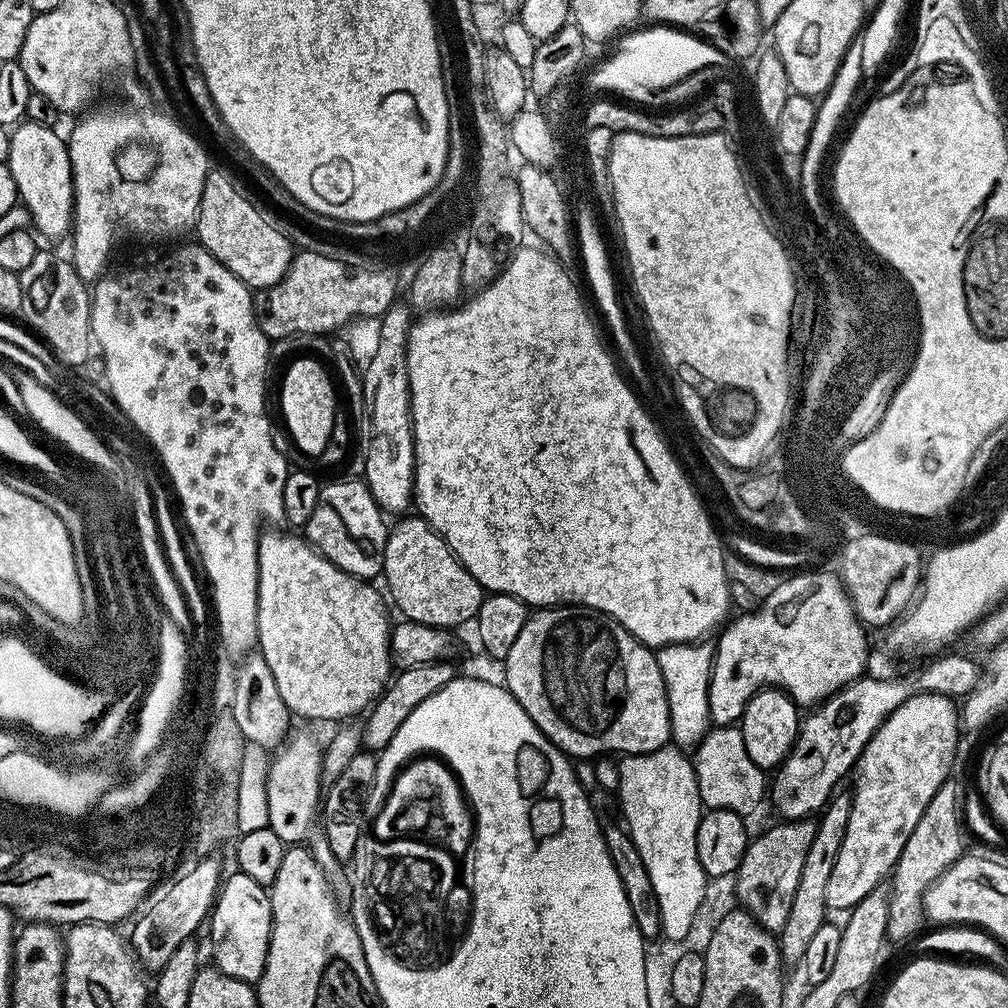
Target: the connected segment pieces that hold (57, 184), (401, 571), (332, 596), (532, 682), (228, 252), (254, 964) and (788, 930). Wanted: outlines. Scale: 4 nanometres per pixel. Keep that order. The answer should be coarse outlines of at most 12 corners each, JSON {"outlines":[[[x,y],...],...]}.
{"outlines":[[[11,129],[6,161],[35,231],[67,237],[74,186],[65,137]],[[418,514],[391,525],[382,580],[405,620],[471,625],[485,591]],[[261,531],[259,655],[293,717],[344,722],[394,672],[385,597]],[[533,611],[503,683],[565,756],[669,743],[656,652]],[[209,171],[194,232],[253,290],[292,265],[291,242]],[[233,871],[210,913],[218,971],[255,985],[272,933],[267,887]],[[833,795],[778,933],[780,959],[803,961],[829,908],[826,886],[850,822],[851,795]]]}

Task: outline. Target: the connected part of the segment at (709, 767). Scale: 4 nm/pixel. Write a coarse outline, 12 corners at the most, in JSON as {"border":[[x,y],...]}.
{"border":[[713,727],[692,761],[701,803],[748,818],[768,790],[739,727]]}

